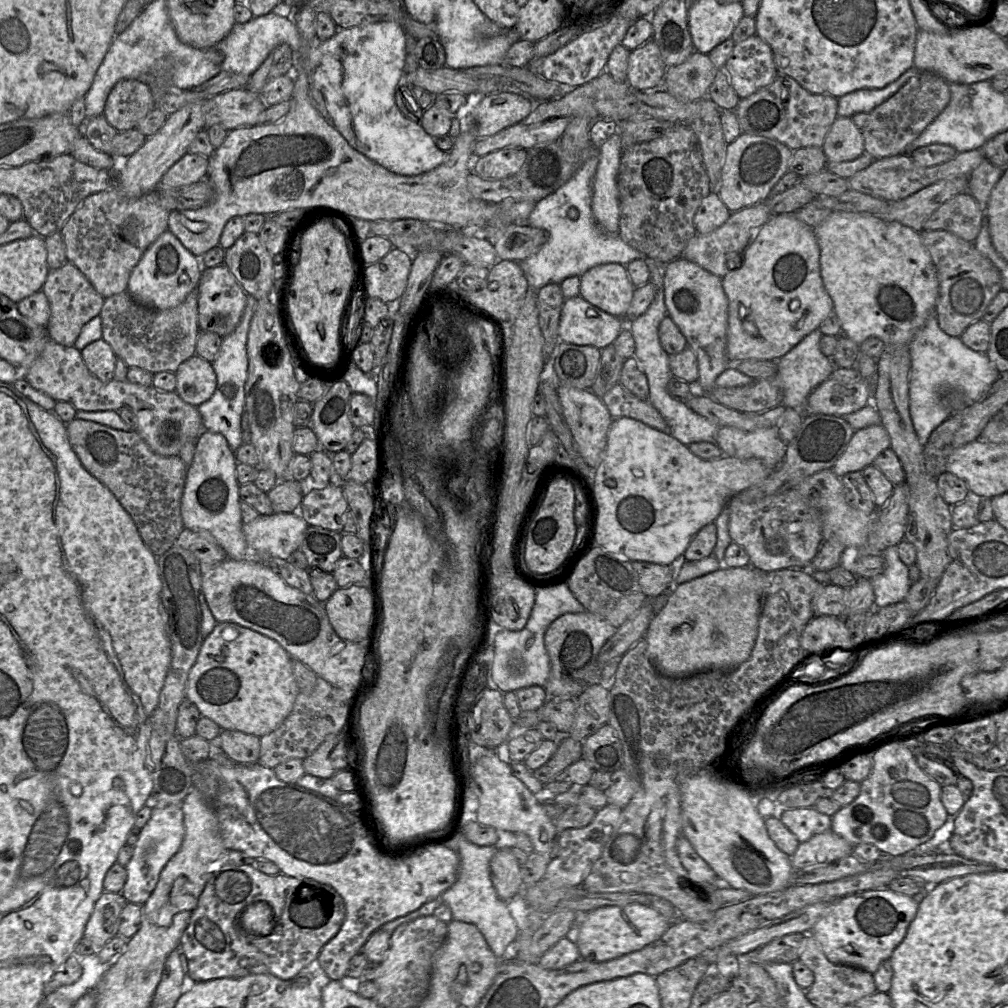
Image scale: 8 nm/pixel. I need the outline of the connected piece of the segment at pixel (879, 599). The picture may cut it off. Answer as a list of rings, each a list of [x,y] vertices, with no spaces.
[[[897,545],[886,548],[882,556],[886,562],[885,570],[870,579],[875,595],[875,608],[903,602],[911,585],[921,577],[916,563],[908,567],[901,561]]]

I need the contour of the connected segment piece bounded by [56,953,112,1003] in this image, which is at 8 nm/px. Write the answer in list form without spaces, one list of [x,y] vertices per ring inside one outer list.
[[[97,953],[77,957],[83,969],[81,977],[73,984],[61,986],[56,990],[73,1003],[89,991],[94,991],[99,980],[112,964],[112,962],[102,962]]]

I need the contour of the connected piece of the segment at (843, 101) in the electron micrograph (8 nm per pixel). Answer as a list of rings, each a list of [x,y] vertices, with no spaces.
[[[915,67],[904,72],[898,79],[880,89],[860,89],[838,98],[837,114],[852,117],[857,113],[870,113],[874,108],[893,96],[911,77],[919,72]]]

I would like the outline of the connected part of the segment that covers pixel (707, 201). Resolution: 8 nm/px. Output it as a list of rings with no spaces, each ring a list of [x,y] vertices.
[[[711,191],[702,199],[693,218],[697,234],[708,234],[722,226],[729,218],[731,212],[721,201],[715,191]]]

